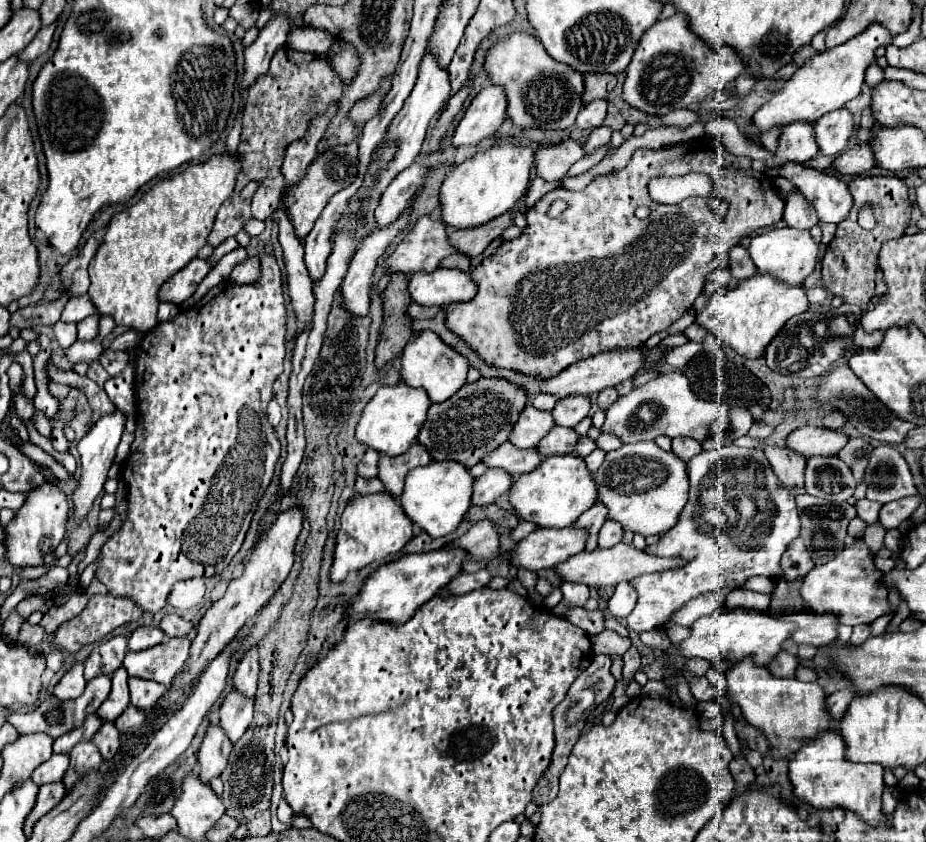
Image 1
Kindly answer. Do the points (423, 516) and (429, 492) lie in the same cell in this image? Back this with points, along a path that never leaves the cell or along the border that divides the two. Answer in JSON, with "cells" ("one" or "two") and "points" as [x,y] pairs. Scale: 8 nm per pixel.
{"cells":"one","points":[[429,504]]}

